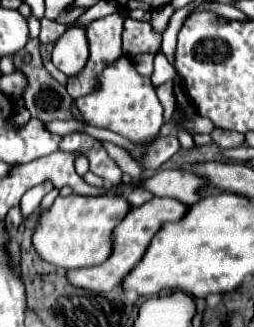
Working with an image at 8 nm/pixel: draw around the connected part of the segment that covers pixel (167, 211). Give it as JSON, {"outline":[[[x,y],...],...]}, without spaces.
{"outline":[[[152,197],[144,205],[130,209],[124,217],[124,221],[116,227],[116,233],[112,233],[112,257],[108,257],[108,261],[104,261],[96,267],[70,269],[66,273],[68,283],[76,285],[80,289],[94,291],[94,293],[112,291],[114,287],[120,285],[122,277],[136,265],[136,261],[140,261],[140,257],[144,255],[144,249],[148,247],[148,243],[152,241],[152,237],[160,229],[160,225],[166,221],[178,221],[186,213],[186,209],[188,209],[188,205],[180,203],[178,199],[166,199],[166,197]]]}

